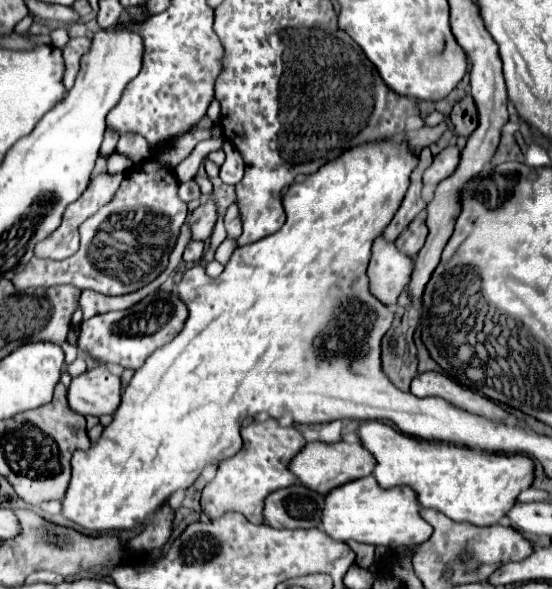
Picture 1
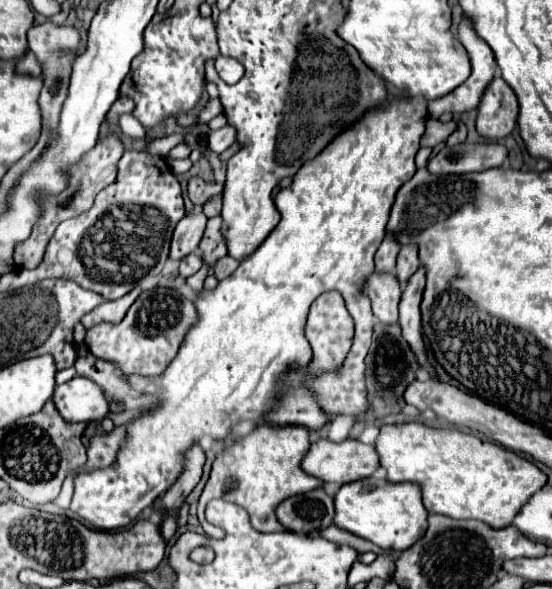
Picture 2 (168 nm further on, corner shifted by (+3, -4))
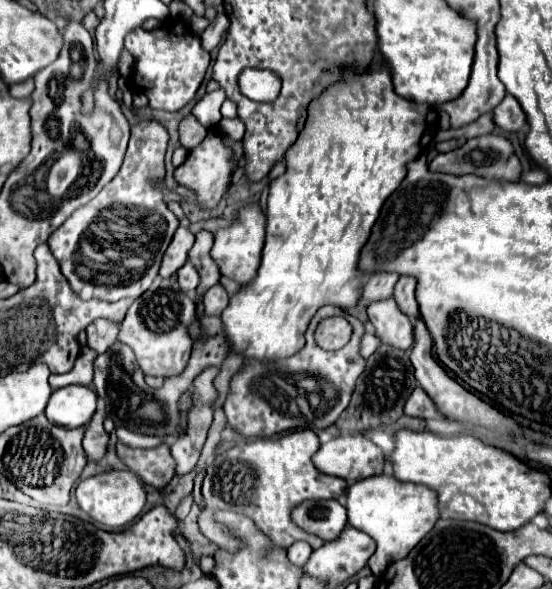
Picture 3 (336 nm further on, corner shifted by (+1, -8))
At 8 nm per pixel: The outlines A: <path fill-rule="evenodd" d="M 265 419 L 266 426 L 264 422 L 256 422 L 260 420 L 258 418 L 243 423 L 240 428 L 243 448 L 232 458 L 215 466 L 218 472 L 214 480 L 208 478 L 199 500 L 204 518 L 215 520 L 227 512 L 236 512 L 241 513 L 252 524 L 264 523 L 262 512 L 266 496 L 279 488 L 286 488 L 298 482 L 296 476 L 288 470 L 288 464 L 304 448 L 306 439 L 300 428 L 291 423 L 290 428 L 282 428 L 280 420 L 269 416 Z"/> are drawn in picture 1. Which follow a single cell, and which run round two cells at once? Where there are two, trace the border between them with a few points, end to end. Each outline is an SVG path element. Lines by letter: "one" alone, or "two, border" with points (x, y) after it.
A: one

